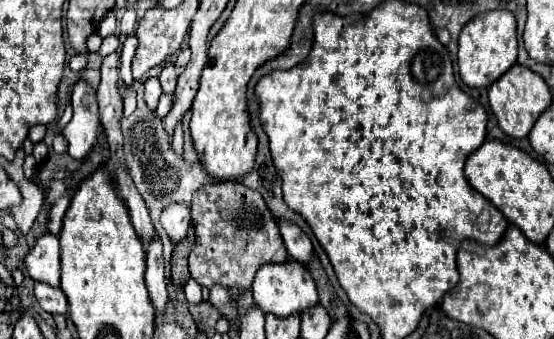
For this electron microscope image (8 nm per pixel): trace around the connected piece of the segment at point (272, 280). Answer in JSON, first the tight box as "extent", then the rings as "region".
{"extent":[252,259,318,317],"region":[[[288,259],[284,263],[276,263],[276,265],[260,267],[254,277],[252,291],[254,291],[254,303],[260,305],[260,309],[264,309],[264,313],[272,313],[278,317],[302,313],[304,309],[318,303],[318,293],[316,293],[316,285],[314,285],[312,275],[308,273],[306,265],[302,265],[294,259]]]}

